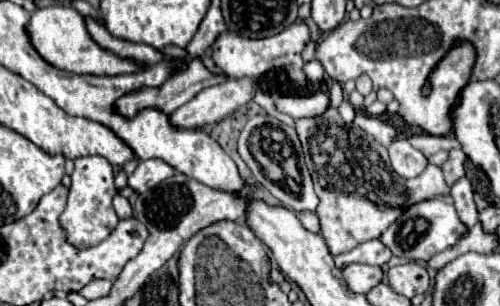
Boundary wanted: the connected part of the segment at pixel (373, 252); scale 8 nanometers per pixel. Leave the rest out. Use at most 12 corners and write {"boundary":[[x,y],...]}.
{"boundary":[[380,239],[366,241],[348,253],[336,255],[344,263],[380,267],[392,257]]}

